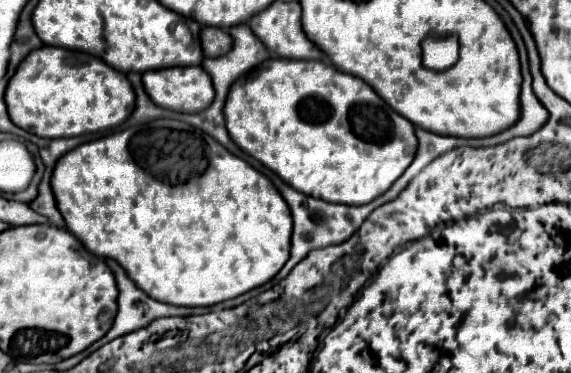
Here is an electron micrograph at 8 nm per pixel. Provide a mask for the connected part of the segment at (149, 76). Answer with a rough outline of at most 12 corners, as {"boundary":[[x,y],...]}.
{"boundary":[[201,66],[143,74],[149,98],[169,110],[201,112],[213,84]]}

